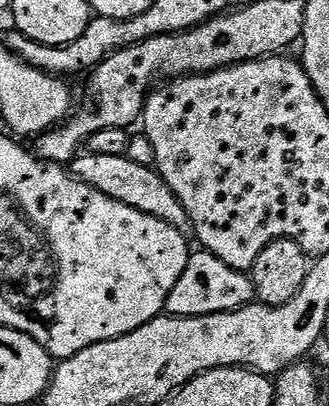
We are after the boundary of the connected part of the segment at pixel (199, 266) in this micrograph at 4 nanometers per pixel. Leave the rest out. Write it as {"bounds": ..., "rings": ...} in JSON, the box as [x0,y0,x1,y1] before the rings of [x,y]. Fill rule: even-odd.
{"bounds":[165,250,253,317],"rings":[[[196,250],[189,255],[186,270],[170,292],[165,311],[172,316],[200,317],[210,313],[230,312],[253,303],[253,300],[252,281],[245,273],[226,266],[226,262],[222,262],[212,252]]]}

